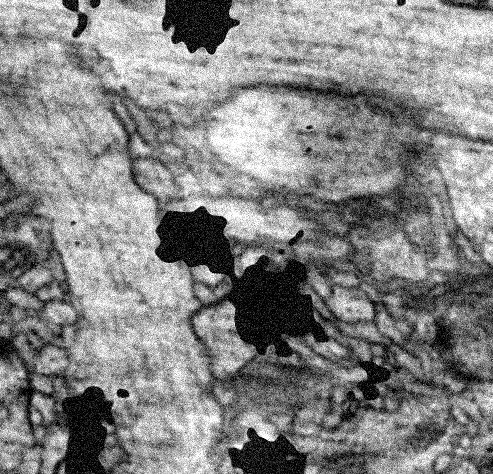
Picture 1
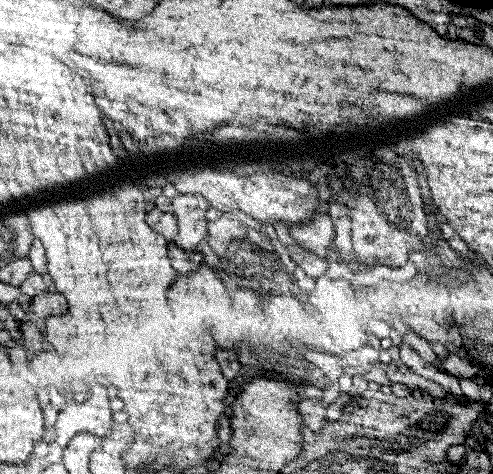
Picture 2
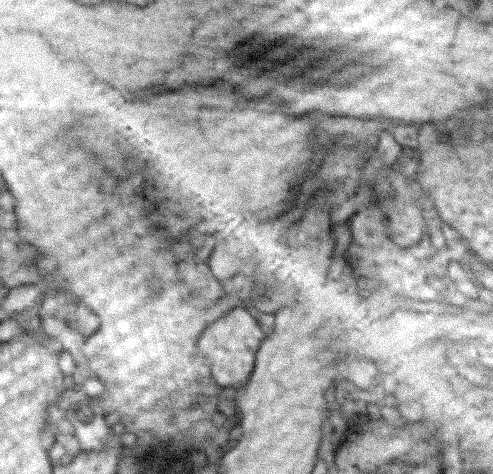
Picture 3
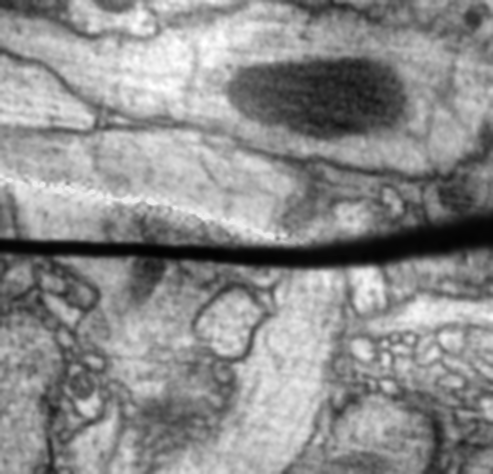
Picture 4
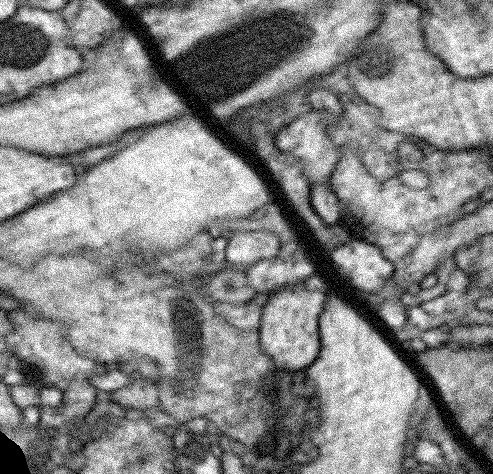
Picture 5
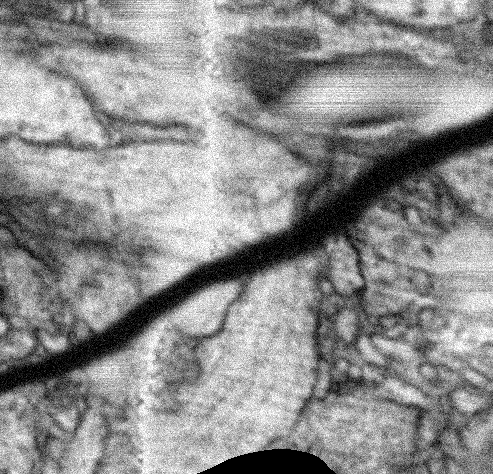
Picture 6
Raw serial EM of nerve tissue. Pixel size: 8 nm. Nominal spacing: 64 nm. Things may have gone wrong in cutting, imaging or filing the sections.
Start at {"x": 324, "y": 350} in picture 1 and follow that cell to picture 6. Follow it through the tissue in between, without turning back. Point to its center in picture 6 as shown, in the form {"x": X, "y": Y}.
{"x": 347, "y": 322}

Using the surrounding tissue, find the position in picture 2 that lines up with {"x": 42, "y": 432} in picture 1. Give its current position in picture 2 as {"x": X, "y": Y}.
{"x": 50, "y": 411}

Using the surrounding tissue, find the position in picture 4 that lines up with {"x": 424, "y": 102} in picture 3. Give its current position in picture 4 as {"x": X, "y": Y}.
{"x": 427, "y": 152}

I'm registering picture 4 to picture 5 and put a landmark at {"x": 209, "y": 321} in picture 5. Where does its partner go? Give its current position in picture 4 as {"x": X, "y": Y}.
{"x": 164, "y": 283}

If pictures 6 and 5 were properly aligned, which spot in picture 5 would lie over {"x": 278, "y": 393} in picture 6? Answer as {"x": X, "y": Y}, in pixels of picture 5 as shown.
{"x": 393, "y": 377}

